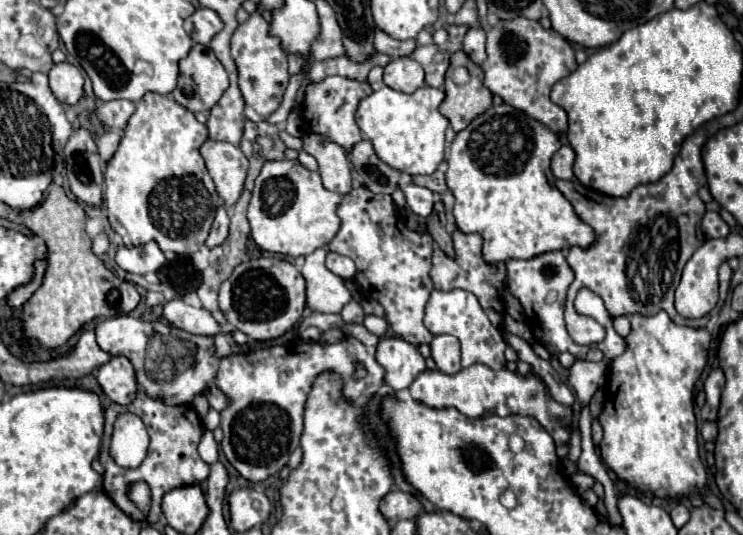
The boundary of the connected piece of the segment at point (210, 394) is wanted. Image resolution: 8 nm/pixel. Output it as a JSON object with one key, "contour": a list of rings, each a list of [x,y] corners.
{"contour":[[[210,384],[208,386],[208,390],[204,392],[204,396],[208,398],[208,402],[210,402],[210,406],[214,408],[214,410],[218,410],[218,412],[222,412],[228,404],[230,404],[230,398],[216,386],[216,384]]]}

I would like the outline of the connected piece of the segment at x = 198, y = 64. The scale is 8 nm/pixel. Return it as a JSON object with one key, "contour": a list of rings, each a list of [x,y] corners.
{"contour":[[[196,44],[190,54],[180,60],[180,78],[178,78],[178,86],[172,92],[176,102],[184,108],[188,108],[190,112],[208,112],[224,94],[224,90],[228,88],[228,72],[224,70],[224,66],[220,64],[220,60],[212,54],[212,50],[208,46],[200,46]]]}

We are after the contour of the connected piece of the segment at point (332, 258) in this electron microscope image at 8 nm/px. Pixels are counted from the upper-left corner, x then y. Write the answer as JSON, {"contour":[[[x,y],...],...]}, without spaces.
{"contour":[[[328,252],[328,256],[326,256],[326,268],[328,268],[330,272],[334,272],[336,276],[344,278],[344,280],[354,278],[354,274],[356,274],[354,262],[352,262],[350,258],[346,258],[346,256],[336,254],[336,252]]]}

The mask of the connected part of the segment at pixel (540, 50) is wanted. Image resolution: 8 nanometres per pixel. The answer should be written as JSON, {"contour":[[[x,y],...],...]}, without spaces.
{"contour":[[[518,16],[514,20],[500,20],[488,30],[486,40],[488,58],[482,64],[484,84],[510,106],[524,110],[556,134],[568,130],[568,114],[550,100],[552,86],[578,68],[574,48],[554,30],[544,30],[540,22]]]}

